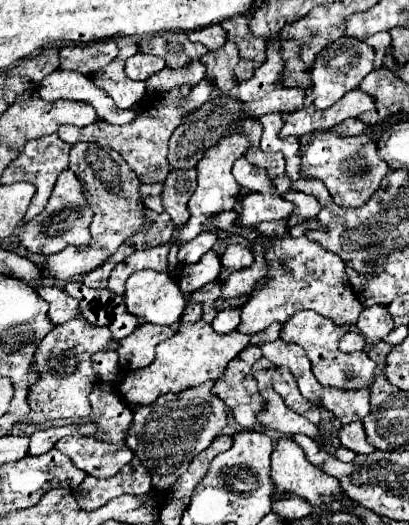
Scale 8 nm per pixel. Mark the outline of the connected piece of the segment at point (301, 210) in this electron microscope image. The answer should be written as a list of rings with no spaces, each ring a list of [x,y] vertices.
[[[290,190],[288,194],[284,194],[284,198],[290,200],[290,202],[296,206],[296,210],[294,210],[294,214],[292,214],[290,222],[288,222],[288,228],[292,228],[294,224],[302,224],[302,222],[306,222],[306,220],[312,220],[312,218],[316,218],[318,212],[320,212],[318,200],[316,200],[314,196],[304,194],[304,192]]]

